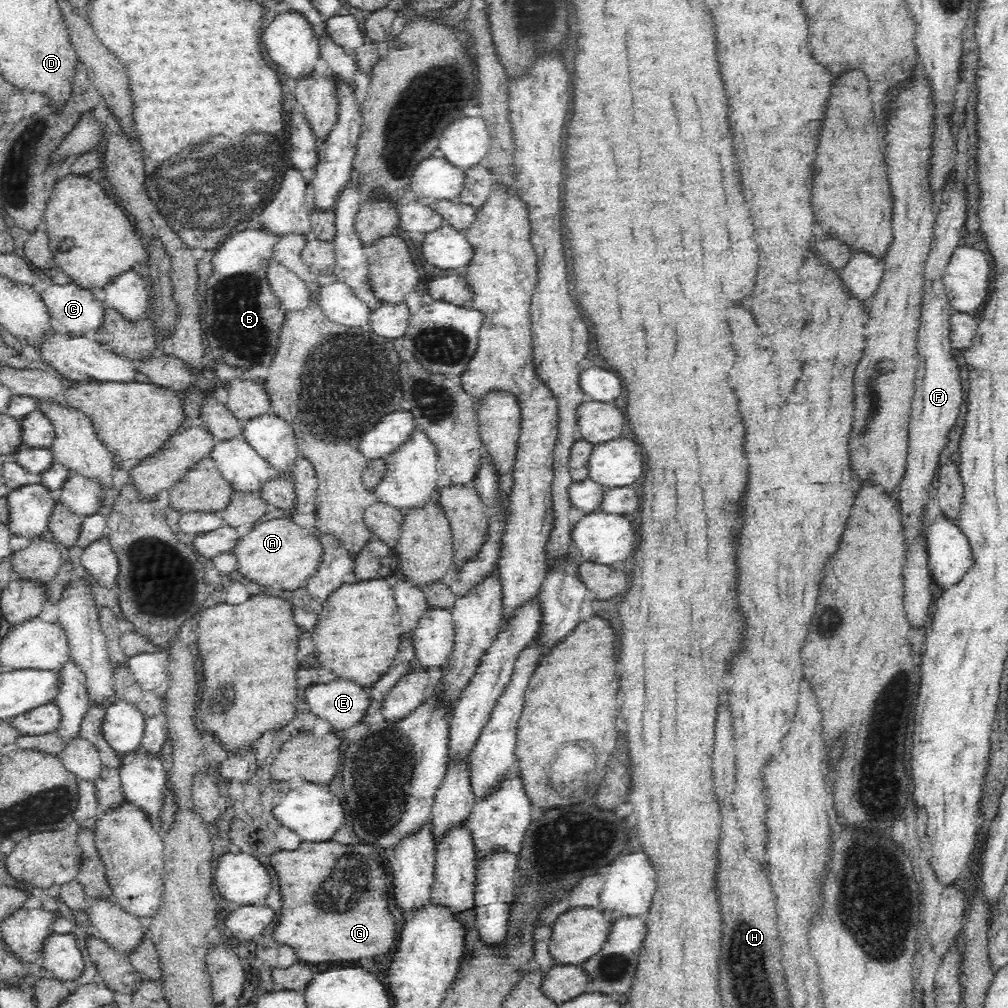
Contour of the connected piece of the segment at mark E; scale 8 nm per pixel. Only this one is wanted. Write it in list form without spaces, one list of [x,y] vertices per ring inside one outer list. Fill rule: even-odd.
[[[338,678],[328,684],[316,683],[310,685],[305,692],[305,701],[310,705],[310,711],[312,711],[316,717],[323,718],[330,722],[334,731],[345,731],[349,733],[352,728],[363,722],[363,718],[371,703],[371,695],[364,691],[363,686],[346,679]]]

